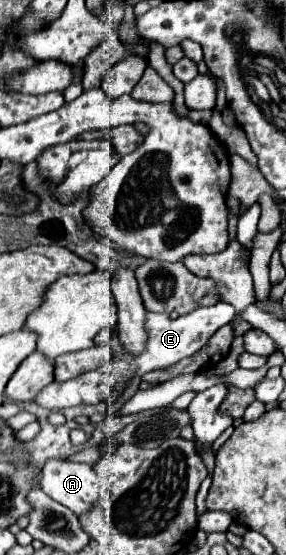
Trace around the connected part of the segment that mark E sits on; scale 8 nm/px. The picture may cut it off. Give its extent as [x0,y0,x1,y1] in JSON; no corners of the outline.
[35,303,237,409]

